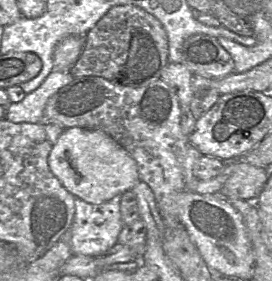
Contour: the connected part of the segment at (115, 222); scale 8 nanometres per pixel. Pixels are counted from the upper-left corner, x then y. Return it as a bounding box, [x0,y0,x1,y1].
[69,197,125,255]

